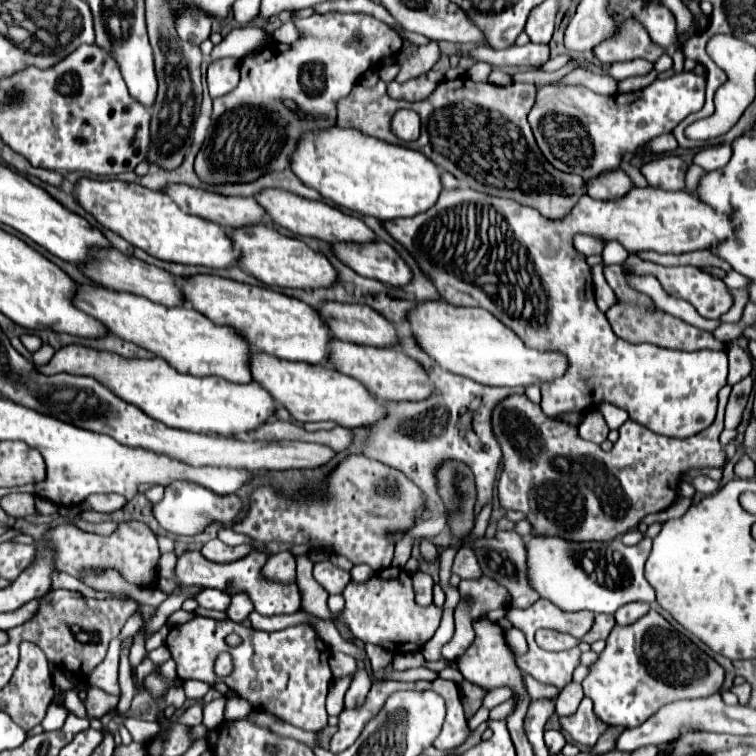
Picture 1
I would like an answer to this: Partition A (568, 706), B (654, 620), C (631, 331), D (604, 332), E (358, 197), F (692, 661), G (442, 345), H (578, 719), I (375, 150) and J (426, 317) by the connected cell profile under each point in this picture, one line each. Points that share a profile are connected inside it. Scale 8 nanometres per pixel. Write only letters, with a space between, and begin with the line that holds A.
A
B F
C
D
E I
G J
H

